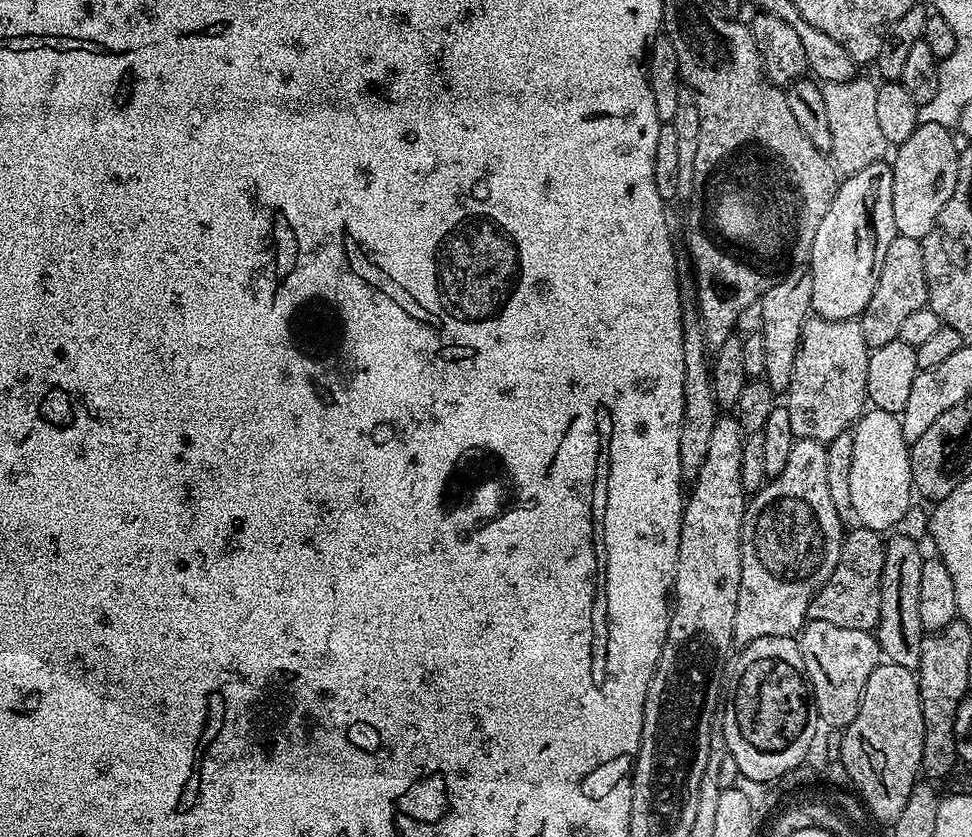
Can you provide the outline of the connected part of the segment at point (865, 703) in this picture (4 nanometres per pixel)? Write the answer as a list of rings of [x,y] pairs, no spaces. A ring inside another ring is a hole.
[[[881,662],[866,682],[854,722],[840,736],[840,751],[848,764],[846,771],[851,770],[856,777],[876,815],[885,819],[892,819],[897,813],[902,815],[900,807],[904,798],[910,796],[912,787],[918,783],[923,741],[924,719],[917,673]]]

